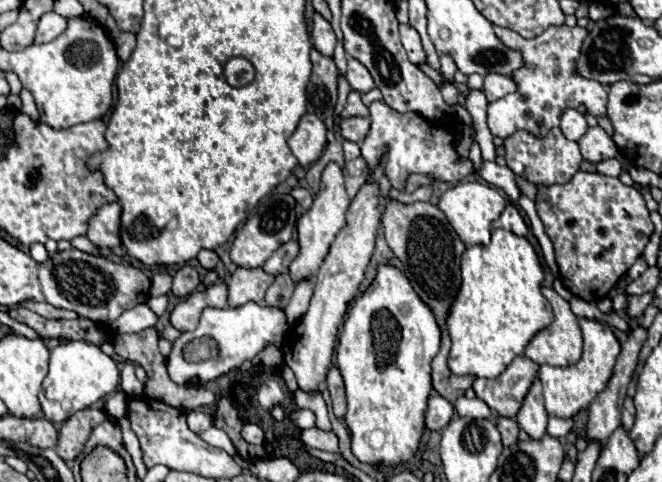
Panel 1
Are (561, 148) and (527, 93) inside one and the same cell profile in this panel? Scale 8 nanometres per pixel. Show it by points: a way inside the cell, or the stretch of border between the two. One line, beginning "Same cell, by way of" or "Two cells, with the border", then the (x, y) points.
Two cells, with the border (503, 141), (518, 130), (529, 130), (536, 134), (536, 136), (542, 137), (551, 129), (558, 128)

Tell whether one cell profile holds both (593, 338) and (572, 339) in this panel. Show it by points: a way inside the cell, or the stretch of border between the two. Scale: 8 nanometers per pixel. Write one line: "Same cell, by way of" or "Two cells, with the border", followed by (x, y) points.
Two cells, with the border (539, 365), (547, 364), (553, 367), (566, 367), (567, 365), (576, 363), (581, 358), (583, 352), (583, 336), (577, 318)

